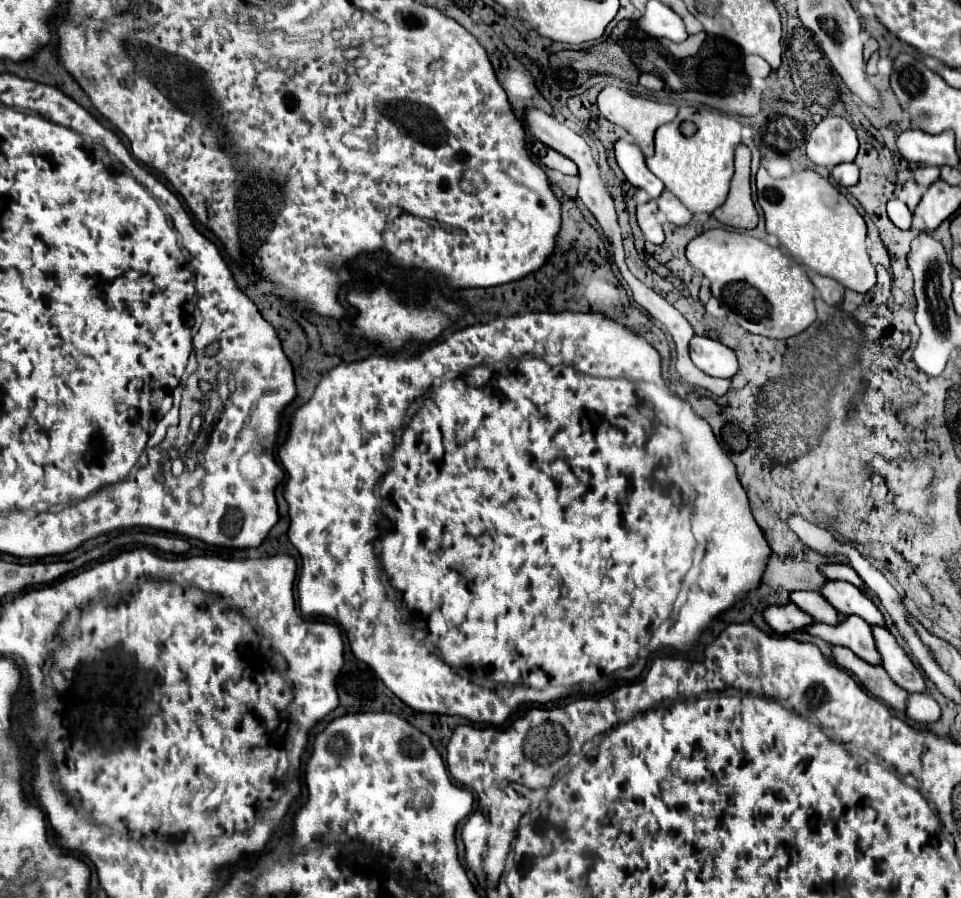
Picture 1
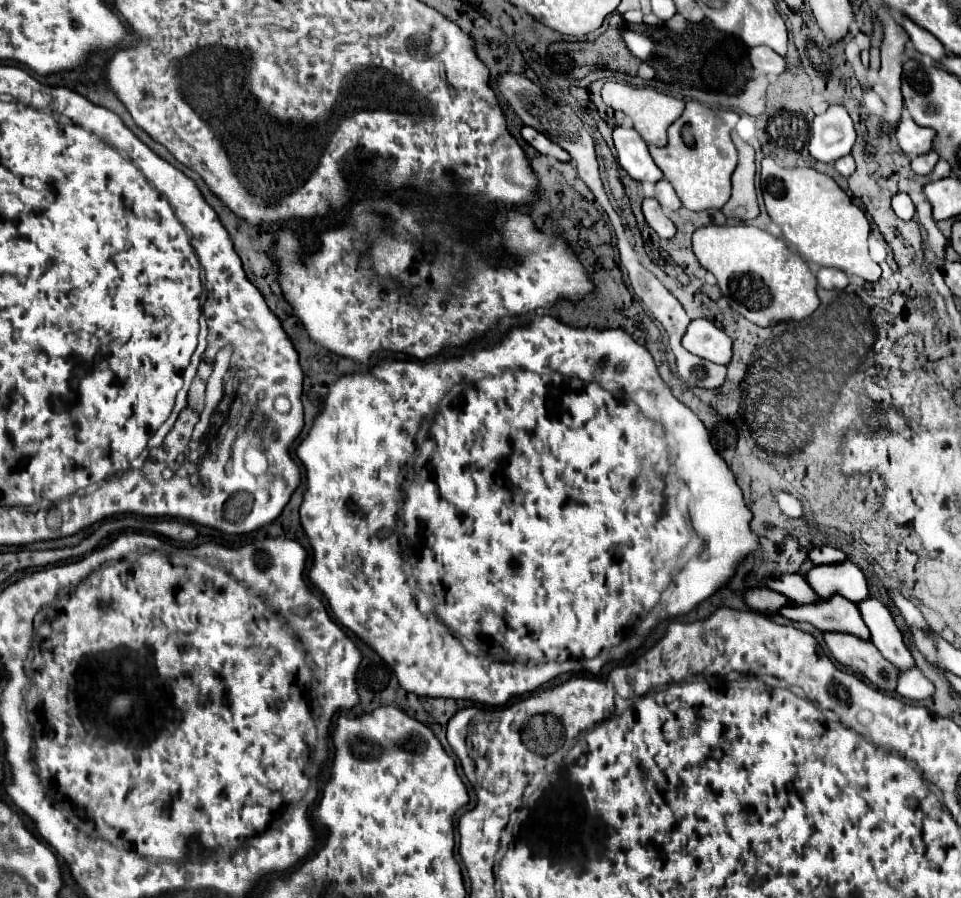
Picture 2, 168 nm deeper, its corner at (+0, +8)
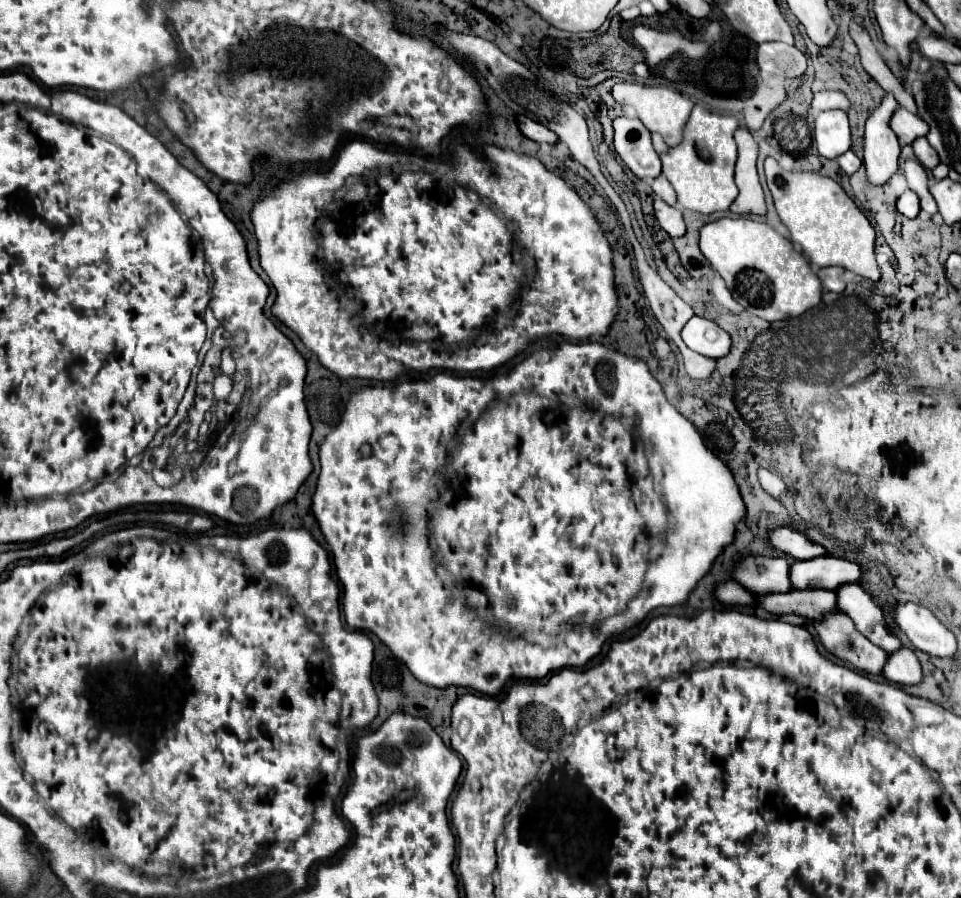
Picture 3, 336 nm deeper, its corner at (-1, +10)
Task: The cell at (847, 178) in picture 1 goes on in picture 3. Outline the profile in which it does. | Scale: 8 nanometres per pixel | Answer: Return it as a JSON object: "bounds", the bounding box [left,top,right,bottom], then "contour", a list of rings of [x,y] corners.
{"bounds":[837,149,861,175],"contour":[[[849,149],[847,153],[843,153],[843,155],[839,155],[837,157],[837,163],[839,163],[839,167],[847,173],[847,175],[853,175],[859,167],[861,167],[861,161],[859,161],[859,157]]]}

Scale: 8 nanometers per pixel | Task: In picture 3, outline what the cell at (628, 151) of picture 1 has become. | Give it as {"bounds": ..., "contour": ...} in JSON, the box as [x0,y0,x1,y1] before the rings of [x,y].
{"bounds":[613,119,661,179],"contour":[[[613,119],[615,151],[623,163],[639,179],[655,179],[661,175],[661,159],[651,145],[651,133],[639,119]]]}

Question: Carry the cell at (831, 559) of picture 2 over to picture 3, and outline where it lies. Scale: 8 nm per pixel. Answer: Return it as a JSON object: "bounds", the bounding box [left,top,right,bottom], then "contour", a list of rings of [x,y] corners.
{"bounds":[769,527,827,559],"contour":[[[777,527],[773,531],[769,531],[769,541],[771,541],[771,547],[775,551],[781,551],[793,559],[815,559],[819,555],[825,555],[827,551],[811,541],[807,535],[791,529],[791,527]]]}

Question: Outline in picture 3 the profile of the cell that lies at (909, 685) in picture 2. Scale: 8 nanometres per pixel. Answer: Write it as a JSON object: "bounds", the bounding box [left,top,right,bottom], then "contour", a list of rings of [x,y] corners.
{"bounds":[883,647,923,685],"contour":[[[901,647],[899,651],[887,655],[887,663],[883,665],[883,677],[897,685],[917,685],[923,679],[921,665],[915,653],[907,647]]]}

